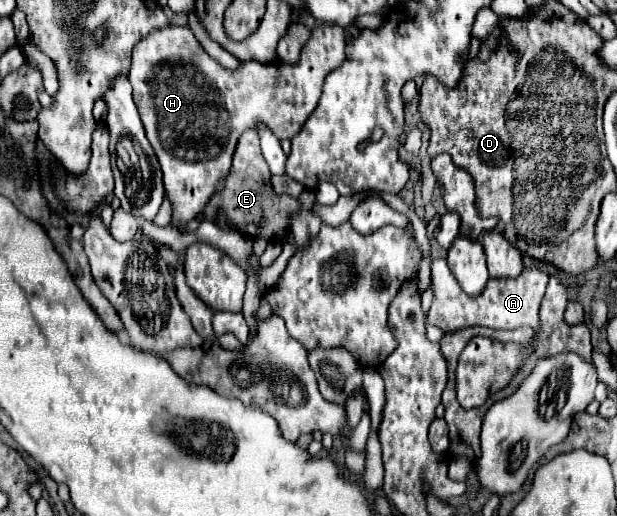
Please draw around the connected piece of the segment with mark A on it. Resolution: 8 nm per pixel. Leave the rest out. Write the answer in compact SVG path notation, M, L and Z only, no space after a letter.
M445 259L433 261L431 265L433 275L431 275L431 283L433 283L433 291L435 291L435 299L433 305L427 313L427 323L443 329L443 331L459 331L465 327L491 327L491 329L517 329L517 327L531 327L534 330L534 340L536 341L541 333L539 319L539 303L543 299L543 291L547 287L549 281L549 273L535 269L535 267L527 267L523 269L523 273L515 279L489 279L485 291L477 297L469 297L467 293L463 293L463 289L457 285L455 277L451 275Z

